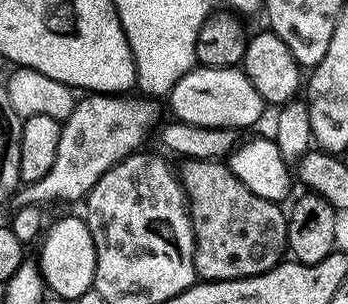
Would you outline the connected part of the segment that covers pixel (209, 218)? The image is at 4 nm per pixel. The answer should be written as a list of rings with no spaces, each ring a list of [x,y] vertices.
[[[192,158],[183,164],[181,181],[195,227],[195,272],[200,279],[253,277],[284,260],[288,253],[287,216],[276,203],[249,192],[226,161]]]

